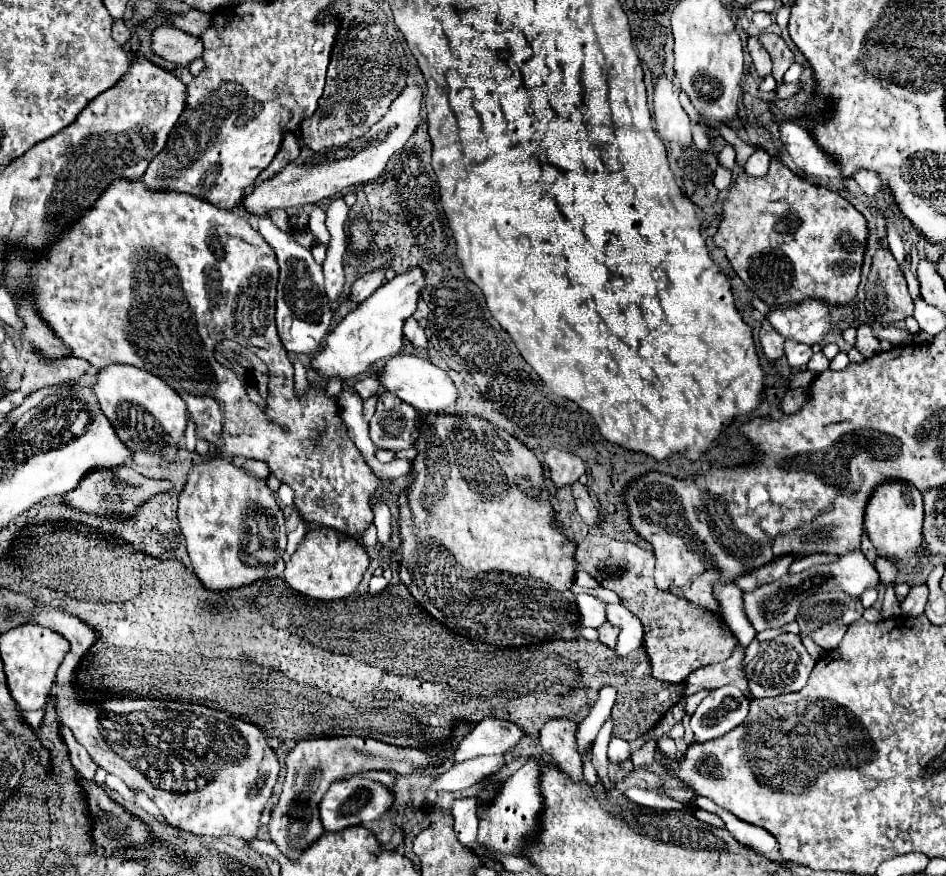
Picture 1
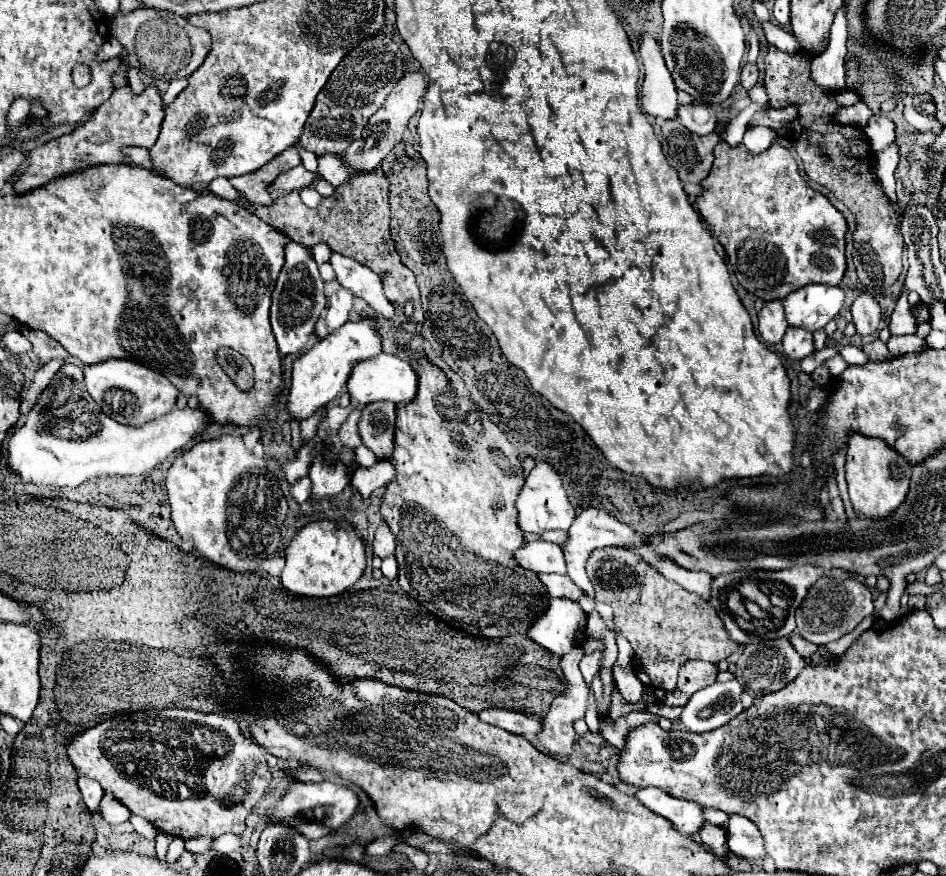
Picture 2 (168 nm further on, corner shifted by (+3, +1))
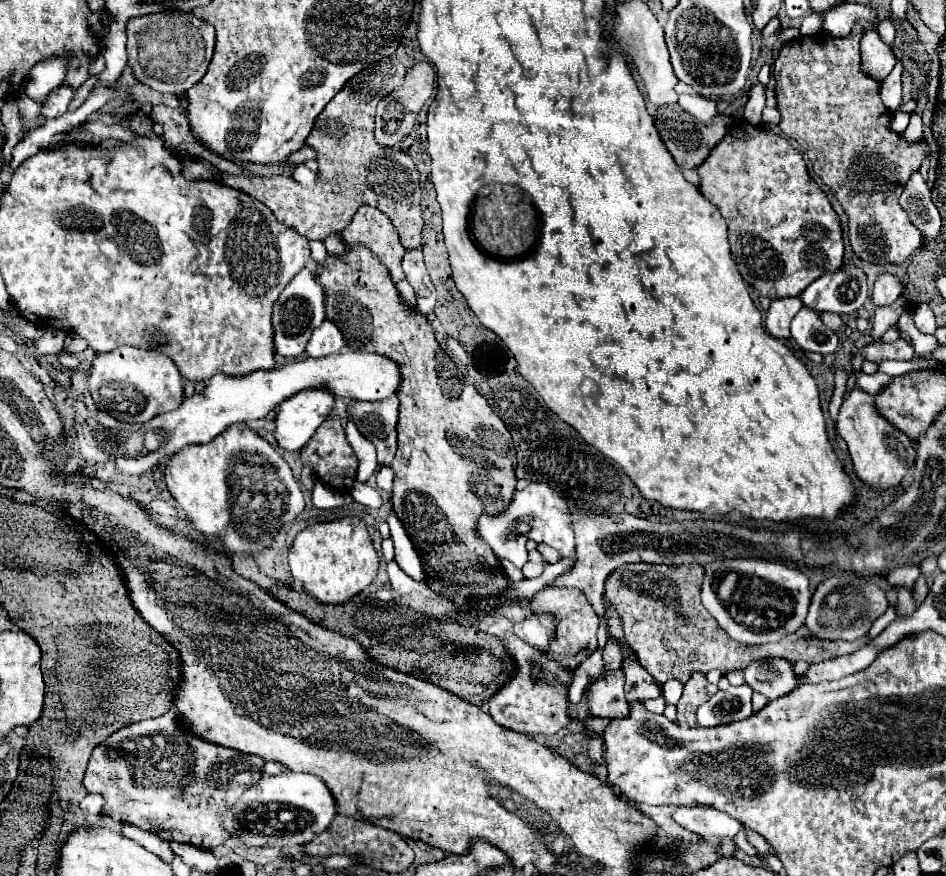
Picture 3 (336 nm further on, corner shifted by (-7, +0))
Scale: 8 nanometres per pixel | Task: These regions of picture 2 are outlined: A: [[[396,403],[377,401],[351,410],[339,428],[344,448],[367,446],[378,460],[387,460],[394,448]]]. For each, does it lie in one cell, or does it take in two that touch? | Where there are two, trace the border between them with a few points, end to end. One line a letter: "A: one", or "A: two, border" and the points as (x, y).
A: two, border (360, 408), (357, 429), (362, 444)

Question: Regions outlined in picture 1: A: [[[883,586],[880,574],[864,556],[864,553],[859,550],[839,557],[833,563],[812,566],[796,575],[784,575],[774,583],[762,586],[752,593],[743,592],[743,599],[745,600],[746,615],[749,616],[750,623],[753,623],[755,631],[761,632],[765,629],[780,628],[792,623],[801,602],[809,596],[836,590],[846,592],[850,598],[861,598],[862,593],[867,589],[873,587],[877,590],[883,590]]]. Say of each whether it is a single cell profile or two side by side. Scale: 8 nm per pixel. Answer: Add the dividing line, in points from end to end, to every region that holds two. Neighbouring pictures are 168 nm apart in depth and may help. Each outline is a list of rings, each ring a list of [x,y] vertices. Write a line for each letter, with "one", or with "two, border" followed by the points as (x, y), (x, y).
A: one

